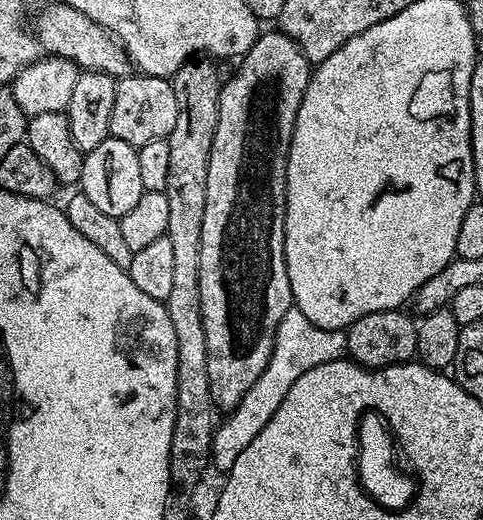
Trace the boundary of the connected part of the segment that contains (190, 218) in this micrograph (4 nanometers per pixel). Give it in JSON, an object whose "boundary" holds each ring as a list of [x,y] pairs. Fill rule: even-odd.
{"boundary":[[[199,57],[181,65],[181,69],[170,76],[173,93],[177,93],[177,125],[173,125],[173,133],[169,141],[169,229],[167,236],[173,245],[173,286],[165,306],[169,313],[169,321],[173,321],[173,333],[177,333],[177,417],[174,421],[173,445],[171,446],[170,463],[172,480],[197,481],[201,470],[208,466],[211,457],[212,437],[215,420],[215,406],[209,389],[209,365],[207,364],[207,346],[205,345],[205,325],[201,317],[201,281],[199,280],[199,254],[201,253],[201,221],[205,221],[205,189],[209,185],[209,157],[213,149],[213,137],[217,133],[217,117],[219,116],[219,95],[223,91],[223,83],[219,79],[219,71],[210,58]]]}

